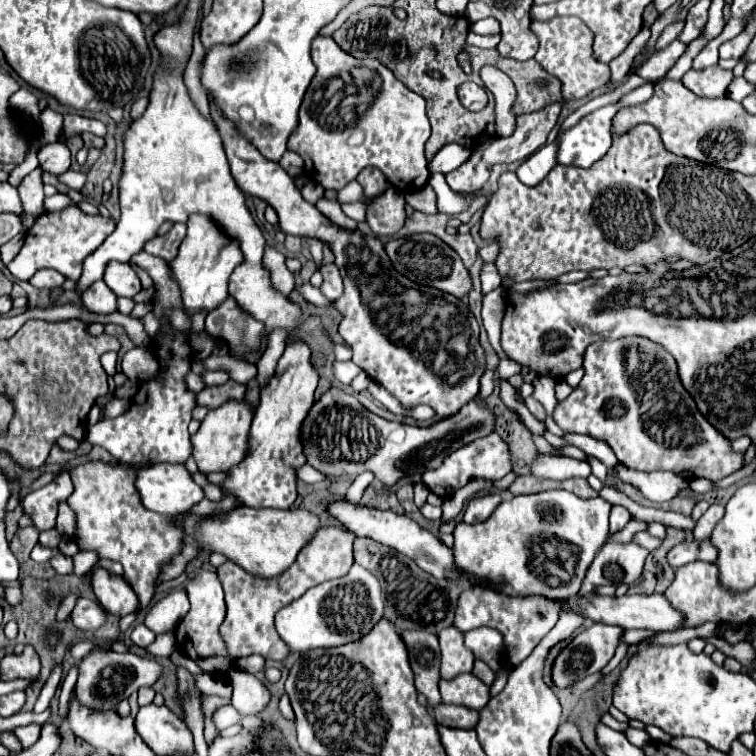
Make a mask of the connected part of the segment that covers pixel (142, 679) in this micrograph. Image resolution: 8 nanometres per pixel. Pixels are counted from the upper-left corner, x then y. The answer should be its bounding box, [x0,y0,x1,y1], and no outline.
[74,649,162,709]

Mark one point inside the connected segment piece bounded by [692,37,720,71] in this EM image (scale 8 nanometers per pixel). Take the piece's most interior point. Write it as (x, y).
(709, 55)

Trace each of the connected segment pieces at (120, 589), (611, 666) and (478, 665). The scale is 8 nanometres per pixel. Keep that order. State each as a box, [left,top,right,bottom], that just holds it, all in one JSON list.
[[92,569,138,617],[602,642,629,675],[472,659,495,686]]

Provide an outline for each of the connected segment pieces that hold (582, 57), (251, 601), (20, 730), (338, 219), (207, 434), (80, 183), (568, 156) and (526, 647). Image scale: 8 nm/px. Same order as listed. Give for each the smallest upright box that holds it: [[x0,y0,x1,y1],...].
[[532,17,610,101],[218,525,356,661],[14,723,41,749],[316,197,358,231],[192,399,256,473],[58,170,87,190],[558,83,652,169],[454,587,560,667]]

